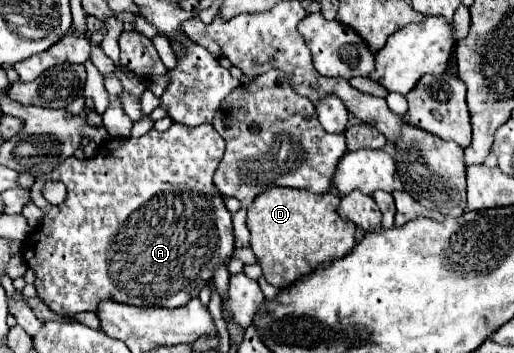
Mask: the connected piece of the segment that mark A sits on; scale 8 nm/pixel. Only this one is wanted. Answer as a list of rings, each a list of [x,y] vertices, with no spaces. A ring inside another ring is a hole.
[[[173,123],[165,133],[159,133],[155,129],[151,129],[147,135],[139,137],[139,139],[111,139],[105,145],[101,145],[101,149],[97,151],[95,157],[91,159],[77,159],[77,157],[69,157],[67,161],[63,161],[61,165],[57,165],[51,173],[45,173],[41,177],[35,177],[35,183],[31,187],[31,201],[45,213],[43,223],[37,231],[33,231],[25,241],[23,241],[23,249],[21,255],[27,263],[27,267],[35,273],[35,289],[37,289],[37,297],[53,311],[59,315],[75,315],[81,311],[93,311],[97,309],[99,301],[103,299],[113,299],[119,303],[129,303],[129,305],[141,305],[141,307],[183,307],[187,301],[191,301],[193,297],[199,295],[199,291],[207,285],[207,281],[213,277],[215,265],[217,263],[227,263],[231,257],[231,251],[235,247],[233,243],[233,225],[231,225],[231,213],[227,211],[221,193],[215,189],[213,185],[213,173],[221,161],[225,153],[225,141],[219,137],[219,133],[213,129],[213,125],[203,123],[197,127],[187,127],[181,123]],[[47,181],[63,181],[67,185],[67,199],[53,207],[45,201],[41,189]]]

